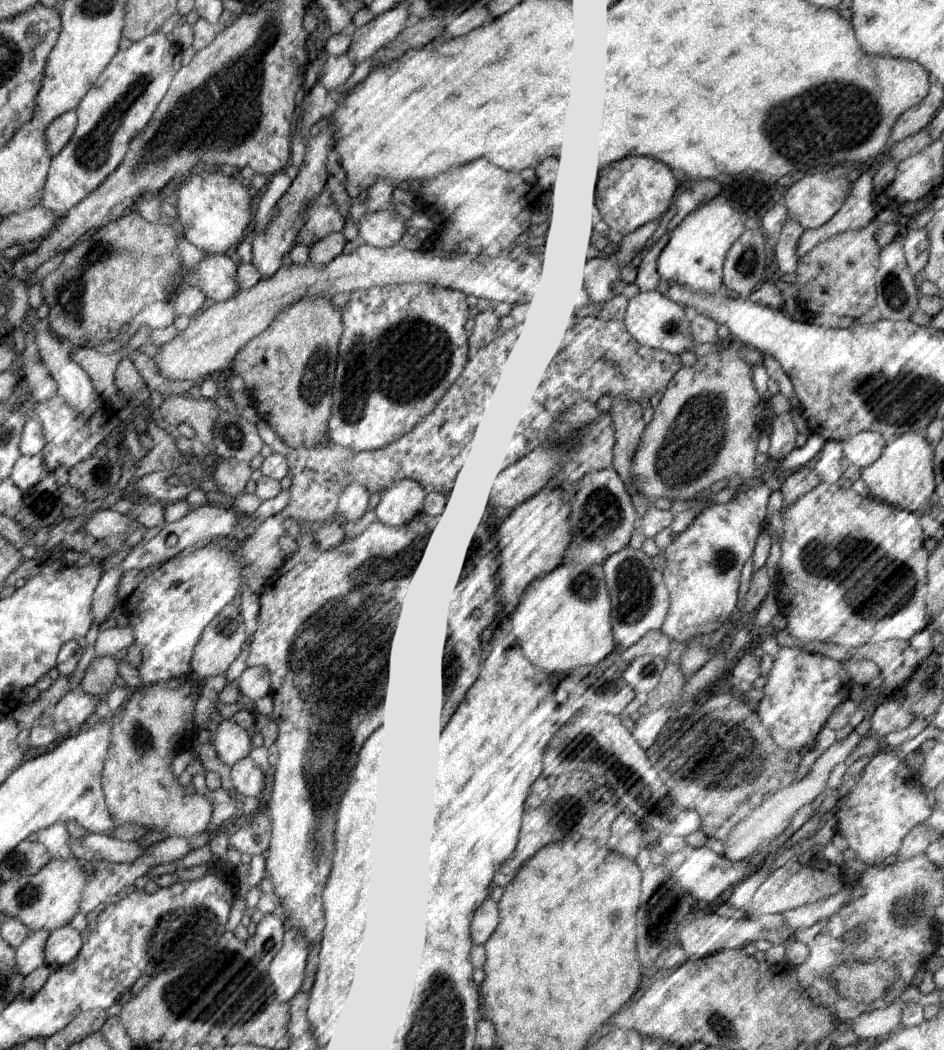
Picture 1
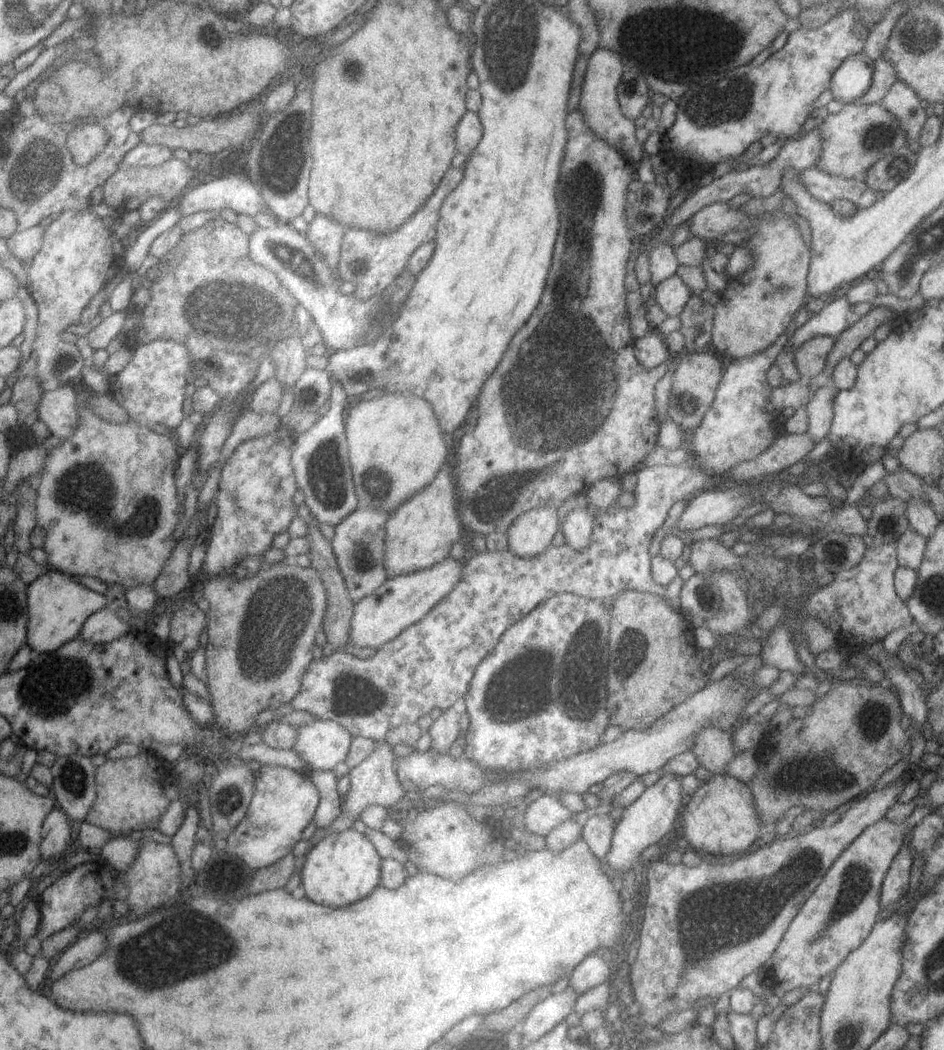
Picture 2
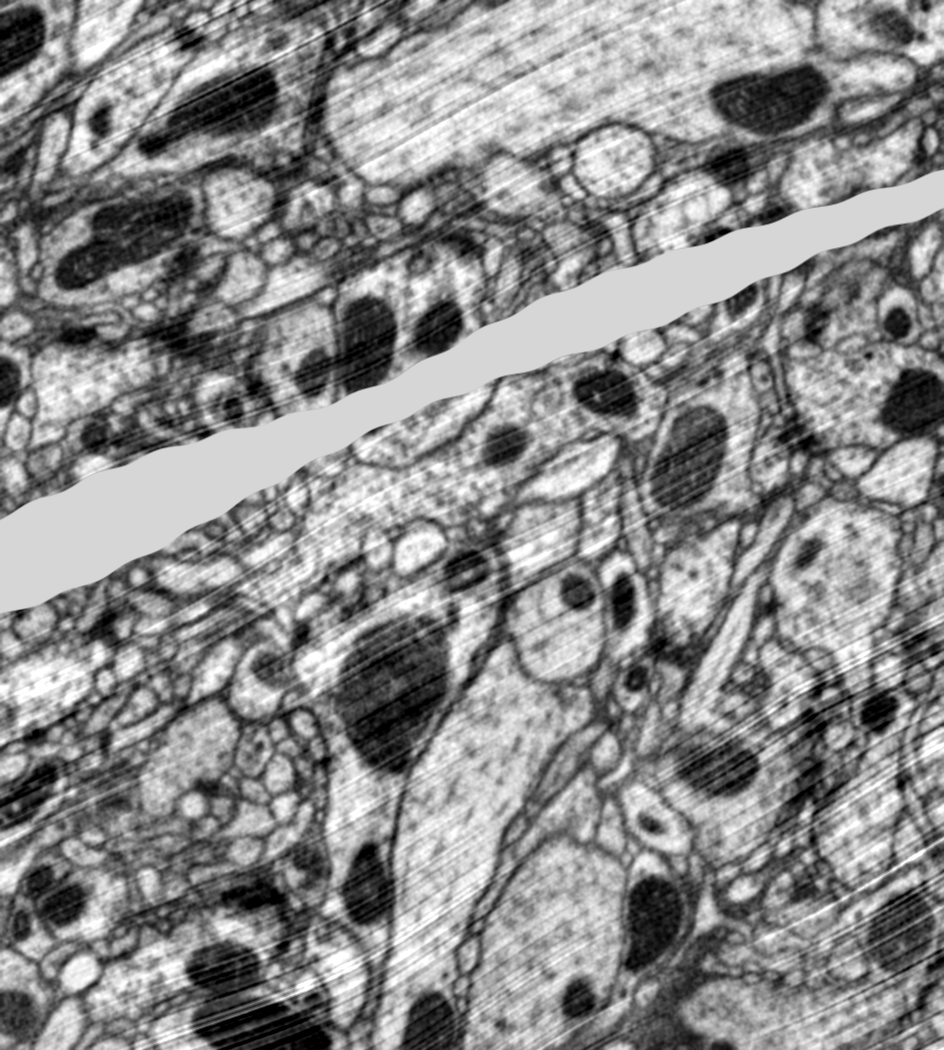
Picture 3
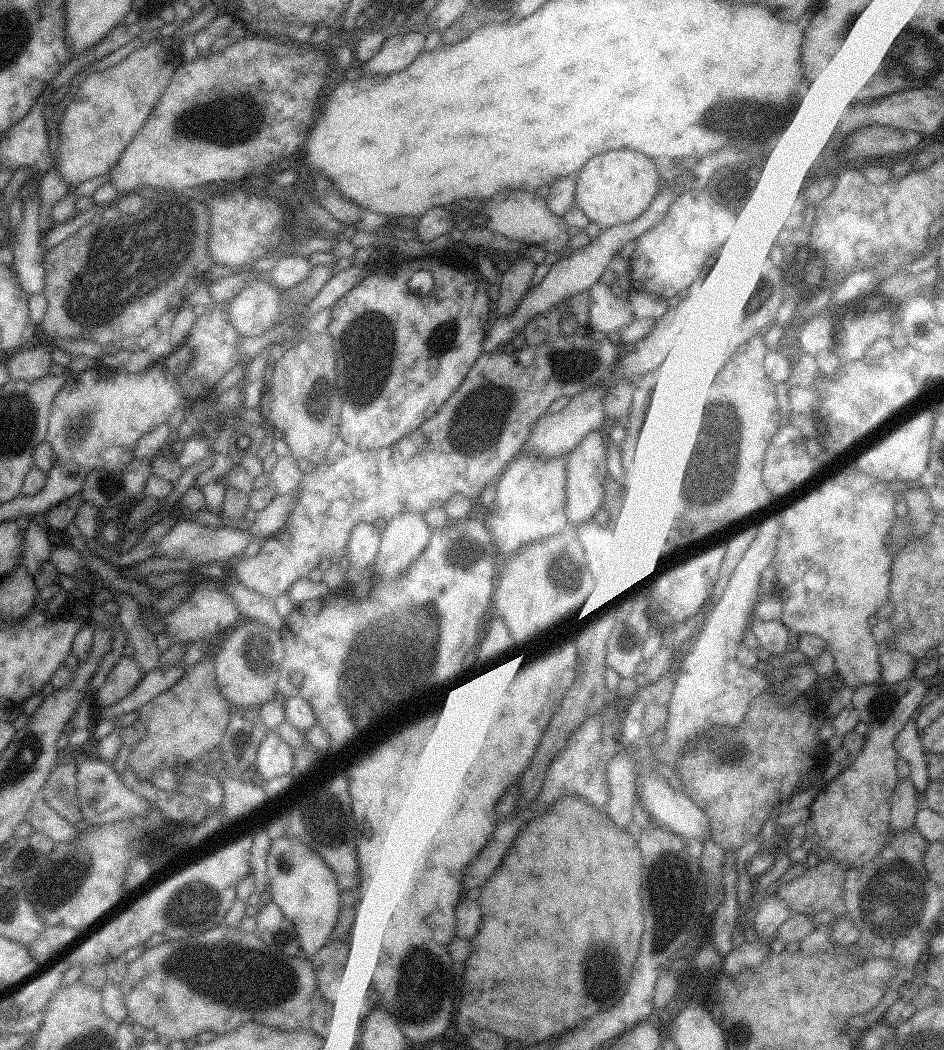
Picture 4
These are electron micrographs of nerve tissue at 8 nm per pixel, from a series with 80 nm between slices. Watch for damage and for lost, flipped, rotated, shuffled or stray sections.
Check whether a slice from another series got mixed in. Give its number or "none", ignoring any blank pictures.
none

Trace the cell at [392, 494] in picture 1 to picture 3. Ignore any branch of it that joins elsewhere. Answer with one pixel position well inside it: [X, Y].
[425, 542]

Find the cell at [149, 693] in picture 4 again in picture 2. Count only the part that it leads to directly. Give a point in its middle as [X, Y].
[831, 320]

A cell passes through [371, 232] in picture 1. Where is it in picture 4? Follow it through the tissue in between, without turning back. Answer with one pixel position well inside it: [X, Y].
[438, 221]

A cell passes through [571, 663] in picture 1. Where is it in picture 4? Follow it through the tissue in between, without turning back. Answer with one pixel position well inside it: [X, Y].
[549, 600]

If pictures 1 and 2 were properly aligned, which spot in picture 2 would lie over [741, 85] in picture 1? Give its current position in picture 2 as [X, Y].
[242, 982]

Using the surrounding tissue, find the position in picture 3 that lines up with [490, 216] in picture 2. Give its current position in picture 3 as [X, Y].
[452, 868]

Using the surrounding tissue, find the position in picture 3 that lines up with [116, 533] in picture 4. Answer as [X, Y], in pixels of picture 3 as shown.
[137, 569]

